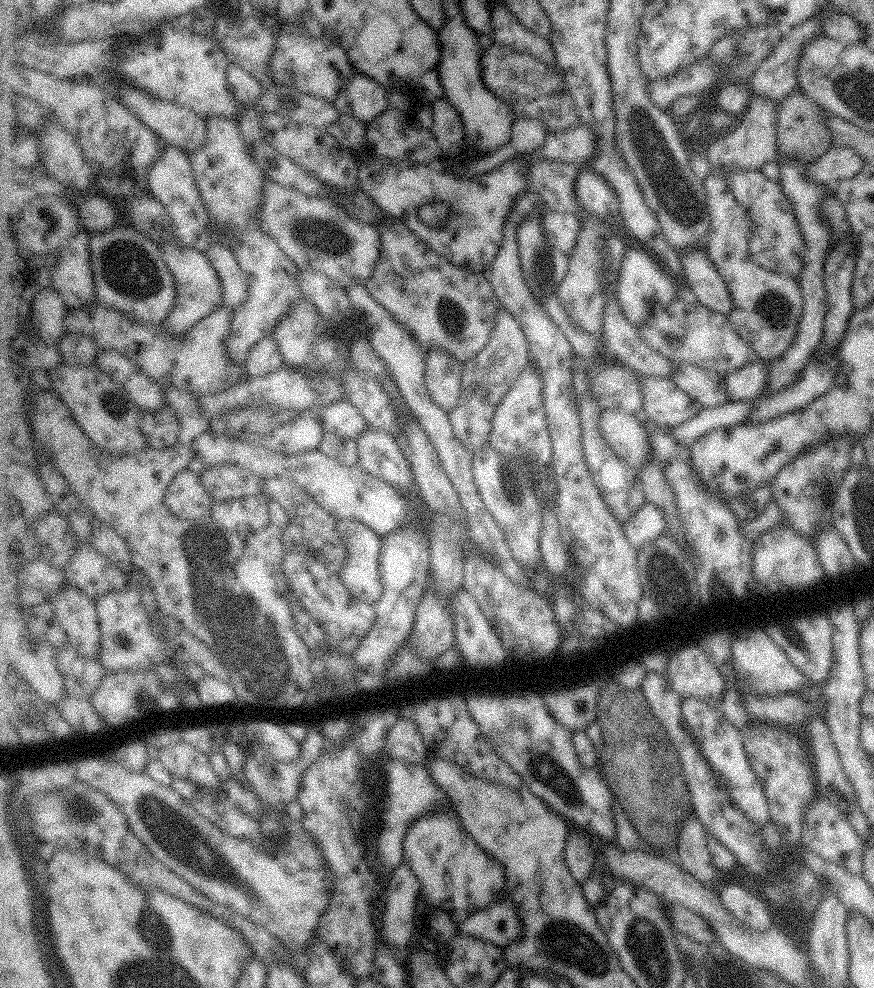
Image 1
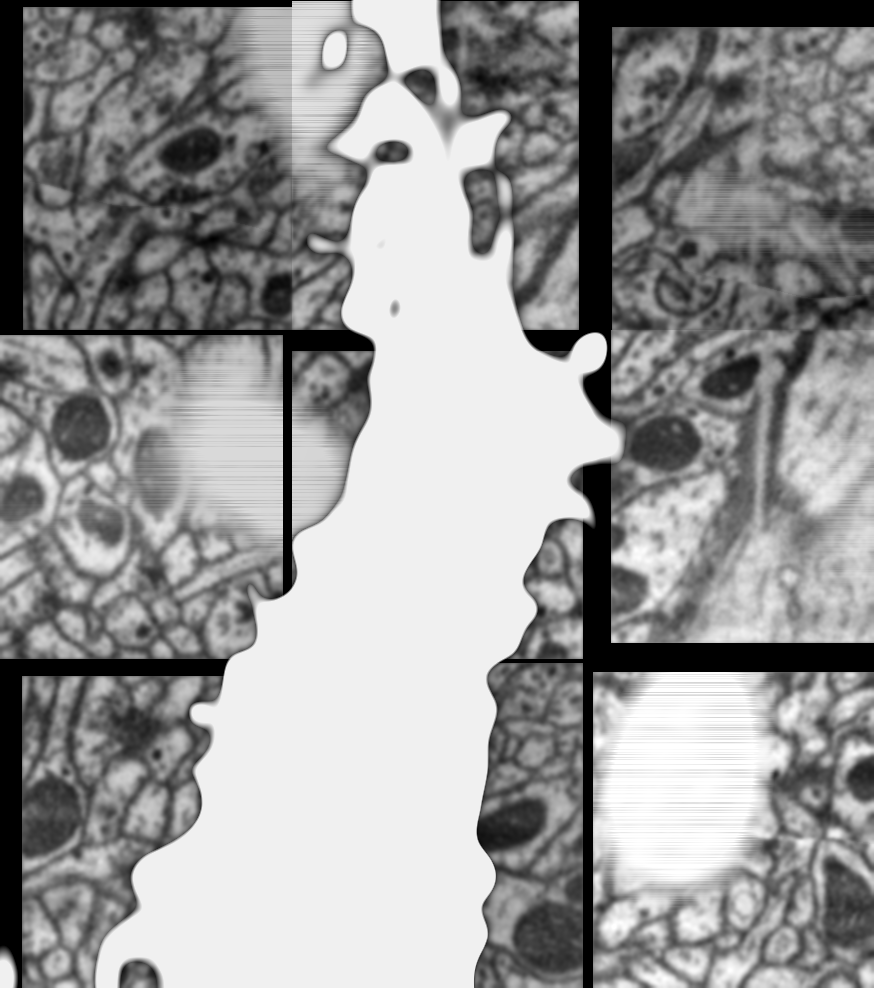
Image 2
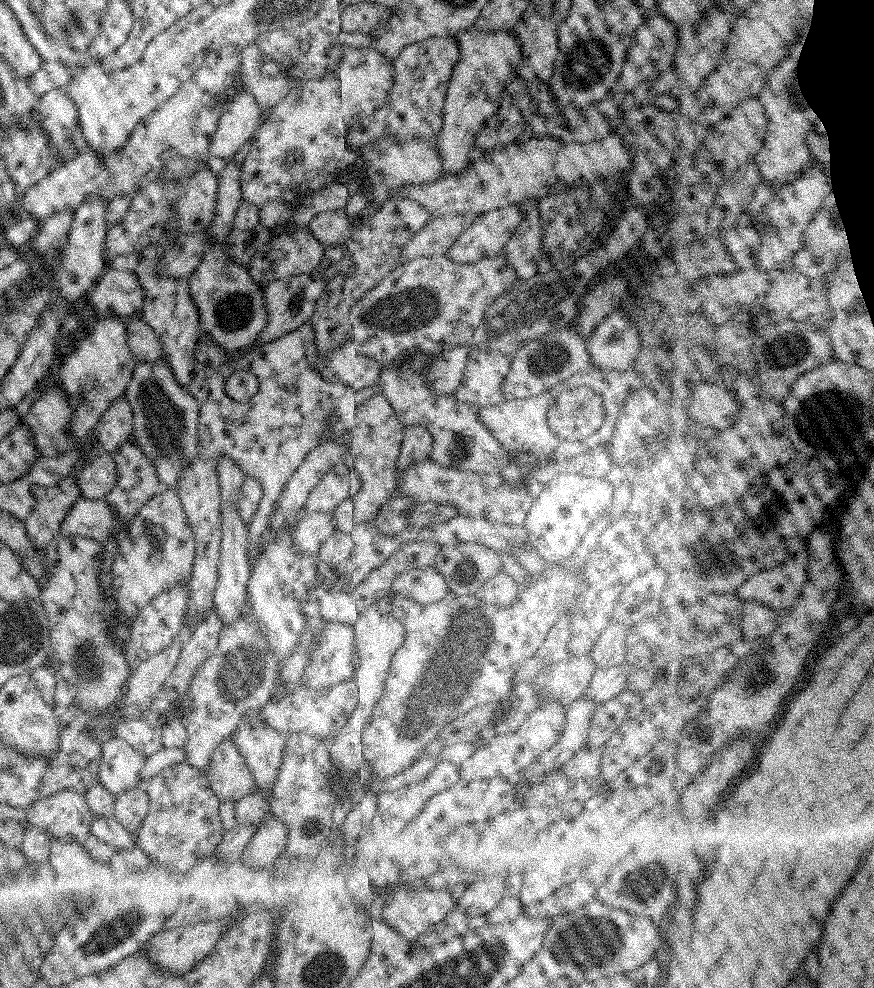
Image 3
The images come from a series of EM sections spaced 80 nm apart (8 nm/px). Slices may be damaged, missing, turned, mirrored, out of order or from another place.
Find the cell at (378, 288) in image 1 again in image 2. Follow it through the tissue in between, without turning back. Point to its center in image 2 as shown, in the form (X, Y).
(88, 240)

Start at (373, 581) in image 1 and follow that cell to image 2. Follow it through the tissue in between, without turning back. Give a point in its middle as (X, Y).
(147, 817)

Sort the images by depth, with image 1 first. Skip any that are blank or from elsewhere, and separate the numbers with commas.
1, 3, 2

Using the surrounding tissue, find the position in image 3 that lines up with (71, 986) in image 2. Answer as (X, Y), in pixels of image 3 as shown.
(270, 841)

